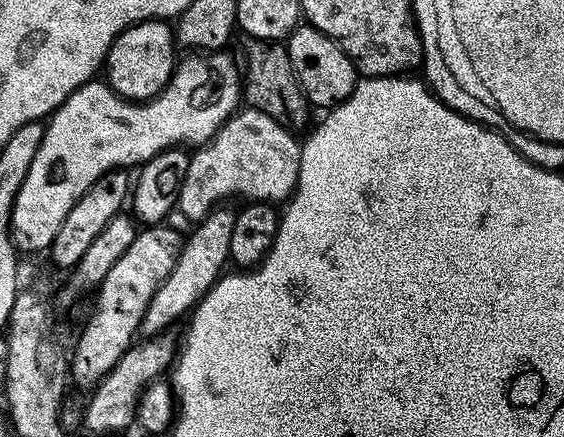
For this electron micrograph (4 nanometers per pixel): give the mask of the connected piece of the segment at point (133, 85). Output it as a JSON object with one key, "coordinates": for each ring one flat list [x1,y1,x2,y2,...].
{"coordinates":[[156,19,130,25,111,44,105,62,105,80,121,97,129,101,150,101,166,87,175,72,177,37,166,20]]}

